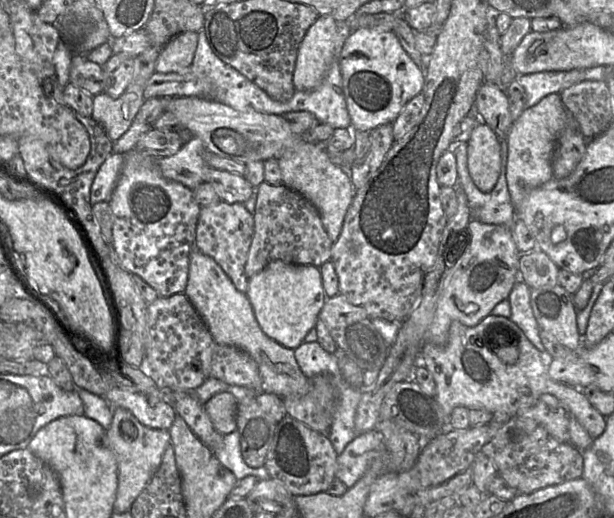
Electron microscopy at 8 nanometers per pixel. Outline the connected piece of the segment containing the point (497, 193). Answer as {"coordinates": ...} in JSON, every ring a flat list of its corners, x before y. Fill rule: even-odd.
{"coordinates":[[507,139,500,140,500,173,494,188,482,192,473,183,467,167,467,142,459,142,456,147,449,146,456,157,458,182,476,213,476,217,486,224,497,224,512,227,515,211,506,181,506,165,508,158]]}

